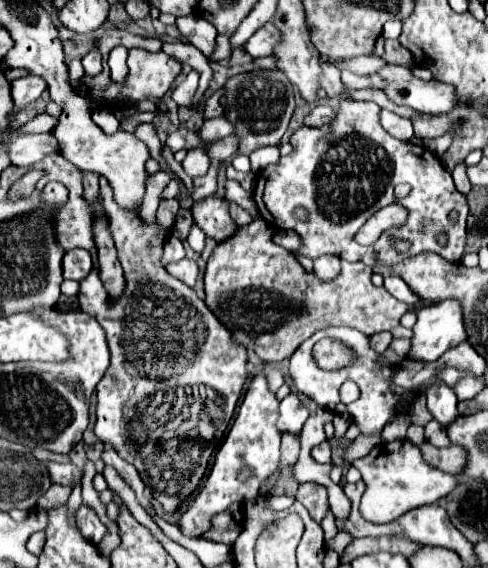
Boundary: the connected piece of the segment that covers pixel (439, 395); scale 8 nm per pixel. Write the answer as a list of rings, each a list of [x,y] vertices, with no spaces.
[[[432,387],[426,395],[428,395],[428,411],[442,427],[448,427],[450,423],[454,423],[460,417],[458,407],[456,407],[458,399],[452,389]]]

